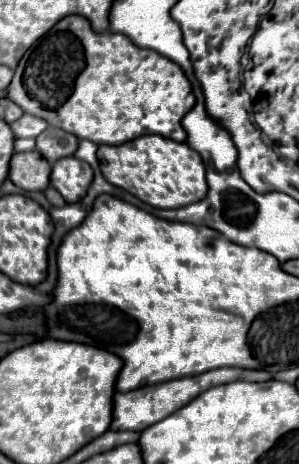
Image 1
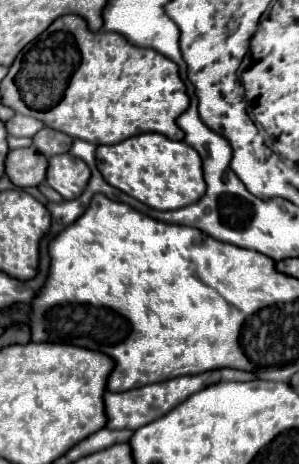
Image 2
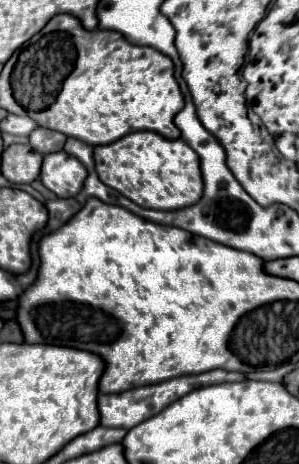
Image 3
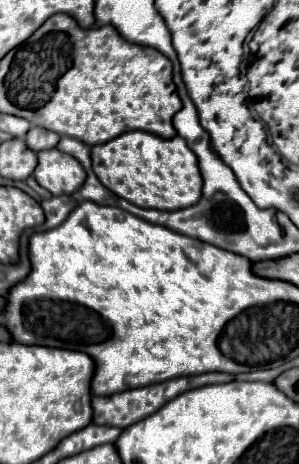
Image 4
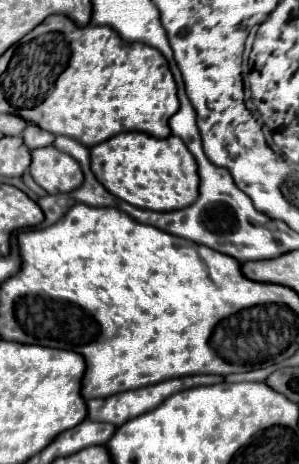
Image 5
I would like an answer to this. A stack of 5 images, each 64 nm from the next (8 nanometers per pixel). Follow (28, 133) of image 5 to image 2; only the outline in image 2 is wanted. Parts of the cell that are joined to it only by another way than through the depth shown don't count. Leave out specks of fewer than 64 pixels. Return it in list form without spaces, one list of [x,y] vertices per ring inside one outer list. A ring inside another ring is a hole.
[[[42,128],[40,132],[36,132],[36,136],[32,136],[32,142],[38,148],[38,152],[42,152],[46,158],[50,158],[56,154],[68,152],[72,138],[64,132],[58,132],[52,128]]]

